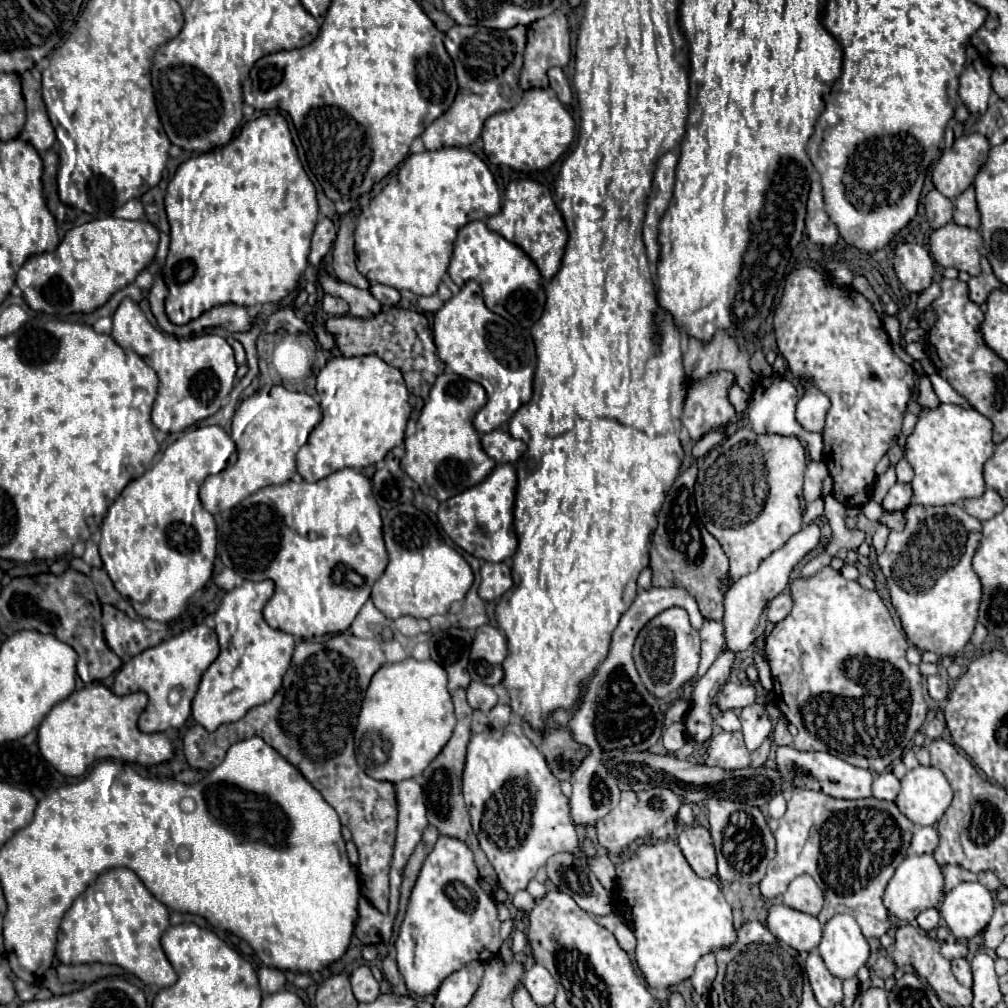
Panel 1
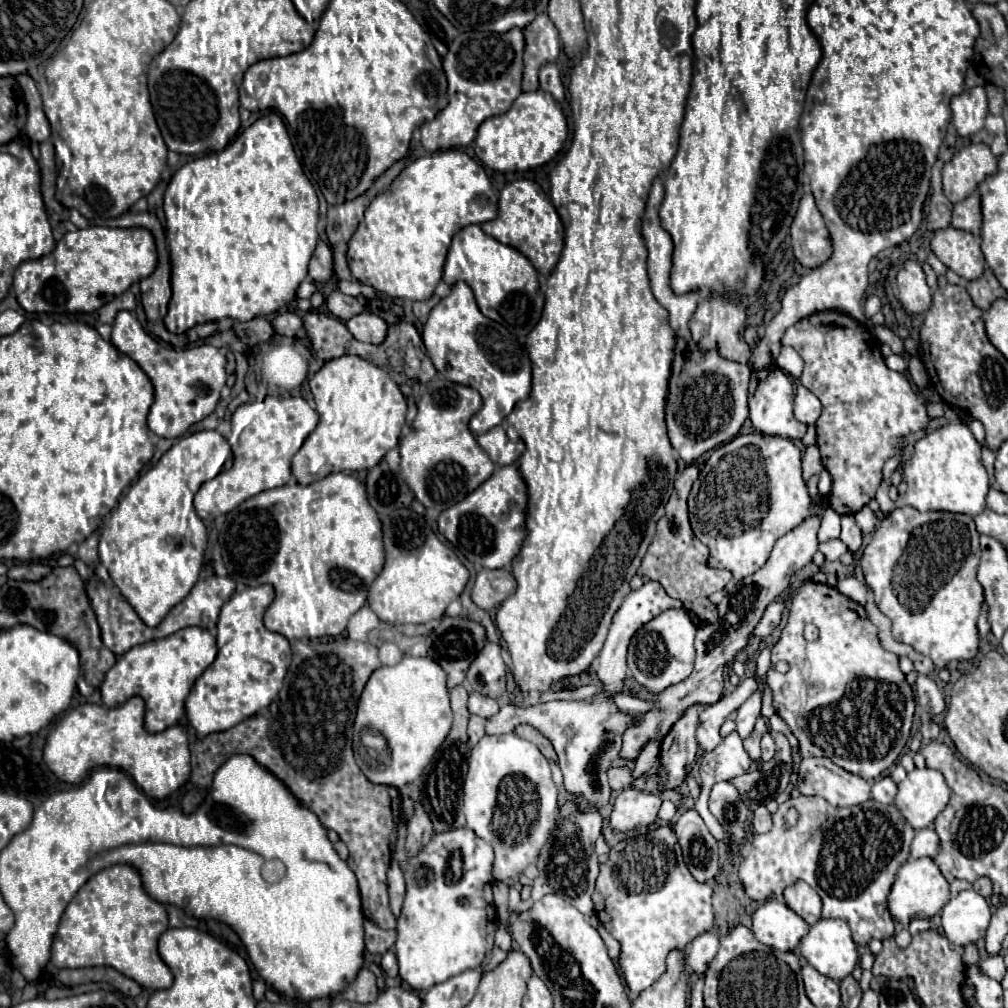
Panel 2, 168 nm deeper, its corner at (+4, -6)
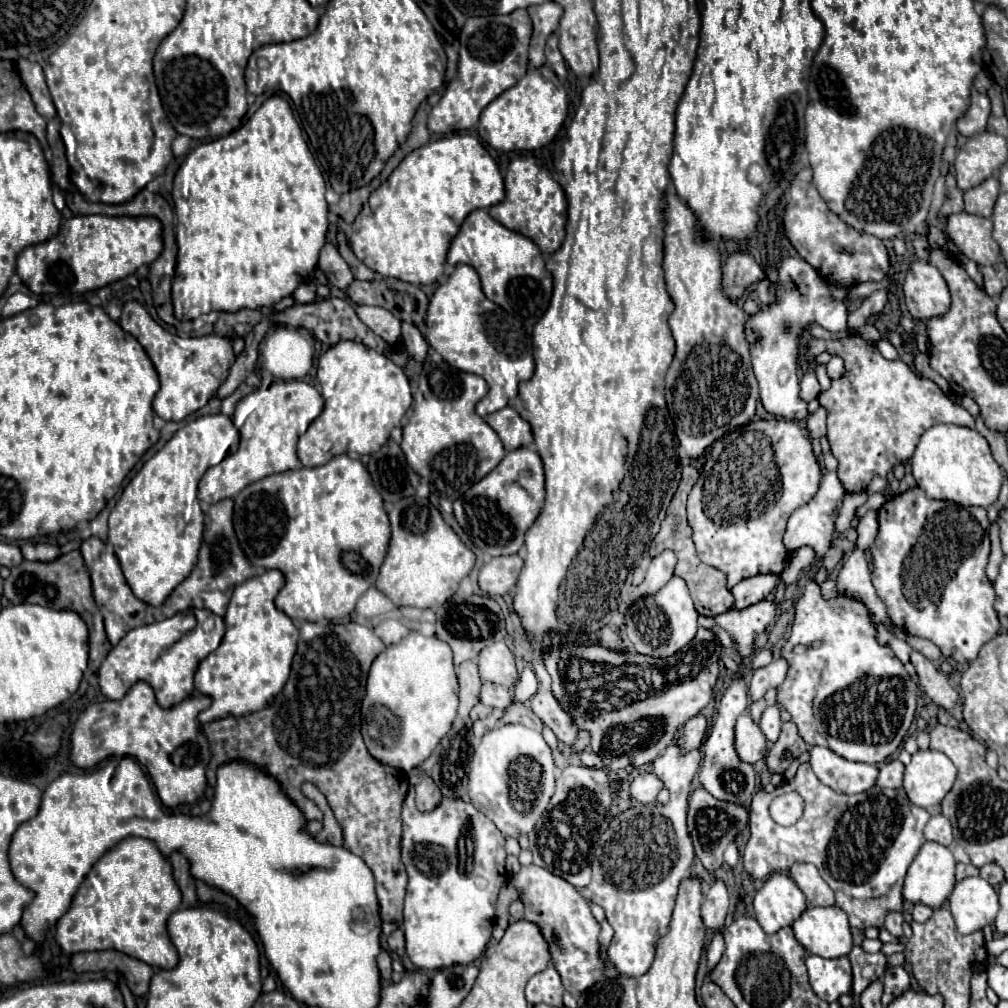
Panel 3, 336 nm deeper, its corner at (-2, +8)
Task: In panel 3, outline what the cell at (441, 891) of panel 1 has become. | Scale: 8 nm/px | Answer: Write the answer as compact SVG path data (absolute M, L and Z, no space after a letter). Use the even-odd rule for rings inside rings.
M413 788L403 802L403 838L401 860L409 874L405 896L403 932L407 940L407 956L421 970L437 970L443 966L471 964L477 960L491 938L495 902L501 886L507 882L505 870L505 838L499 828L481 814L471 802L443 796L431 812L419 812L413 802Z

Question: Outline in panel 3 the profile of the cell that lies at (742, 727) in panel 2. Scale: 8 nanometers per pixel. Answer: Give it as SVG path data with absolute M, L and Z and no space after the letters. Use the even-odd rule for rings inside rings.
M777 656L769 666L763 666L759 670L753 672L751 682L749 682L749 696L751 700L759 700L763 698L763 694L771 688L771 686L779 686L789 670L789 662L783 656Z

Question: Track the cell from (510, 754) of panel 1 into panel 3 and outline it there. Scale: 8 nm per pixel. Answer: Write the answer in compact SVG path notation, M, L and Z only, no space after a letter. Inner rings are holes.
M505 724L489 730L477 746L469 770L469 798L503 832L517 838L535 828L547 812L549 798L555 792L551 748L537 730L523 724Z

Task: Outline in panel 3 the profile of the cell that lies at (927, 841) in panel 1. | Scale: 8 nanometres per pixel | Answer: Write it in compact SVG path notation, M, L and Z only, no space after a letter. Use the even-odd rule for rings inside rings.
M933 816L929 822L927 822L927 826L925 826L925 830L923 830L923 834L925 834L925 838L927 840L933 840L933 842L939 842L939 844L943 844L943 846L949 846L951 844L951 824L949 824L949 820L945 818L945 816Z

